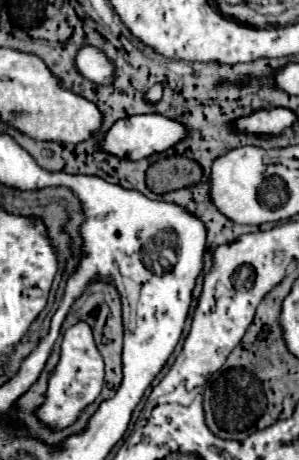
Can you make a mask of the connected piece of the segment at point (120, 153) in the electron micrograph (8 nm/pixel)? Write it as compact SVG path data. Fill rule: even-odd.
M142 114L142 116L132 116L132 118L124 118L118 120L104 136L104 140L100 142L100 150L104 154L112 154L118 158L126 158L126 160L142 160L148 158L156 152L164 152L168 148L172 148L176 142L180 142L186 136L186 128L170 118L164 118L160 114Z

